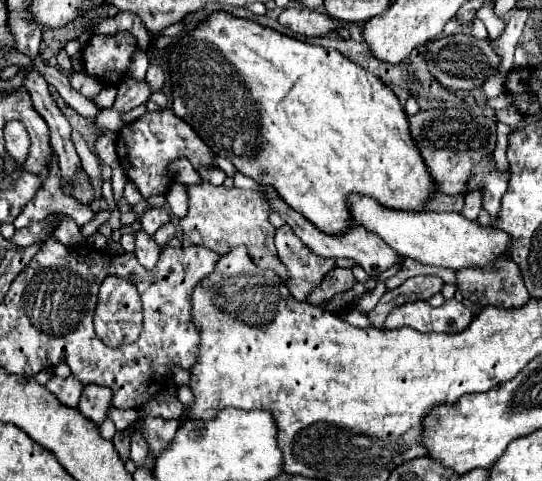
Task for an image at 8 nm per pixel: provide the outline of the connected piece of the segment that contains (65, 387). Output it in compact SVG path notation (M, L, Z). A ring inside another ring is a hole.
M53 376L47 384L49 392L53 392L57 396L57 400L69 408L77 408L79 404L79 396L83 392L83 384L79 384L79 380L75 380L73 376L69 378L57 378Z

